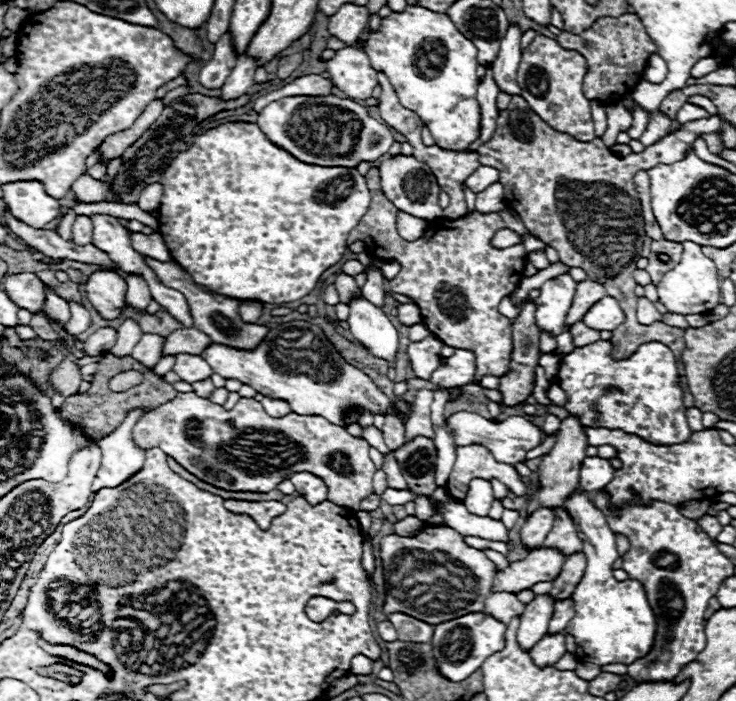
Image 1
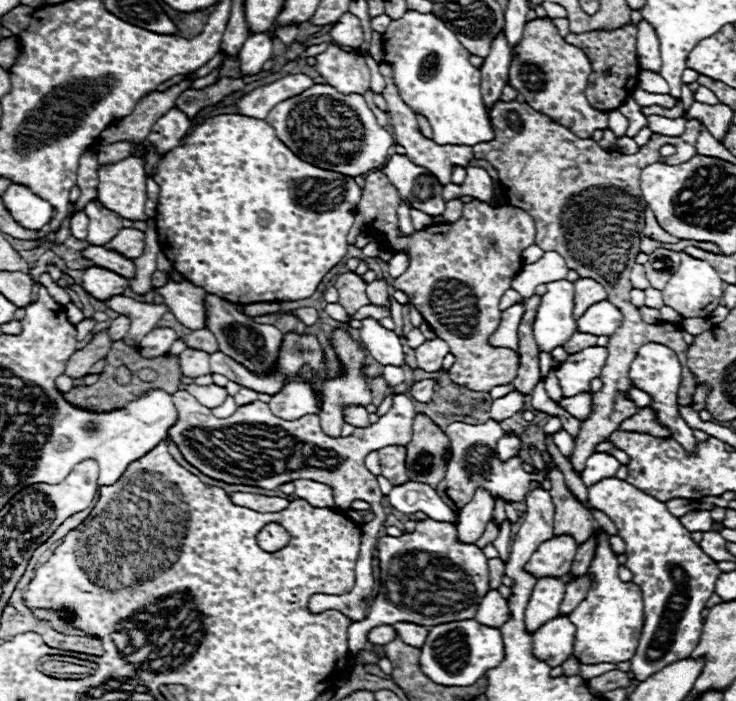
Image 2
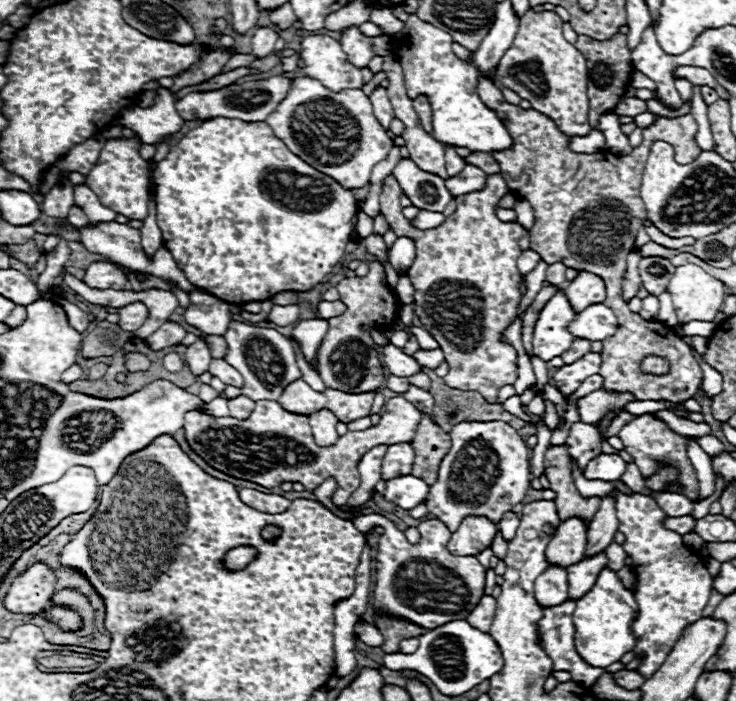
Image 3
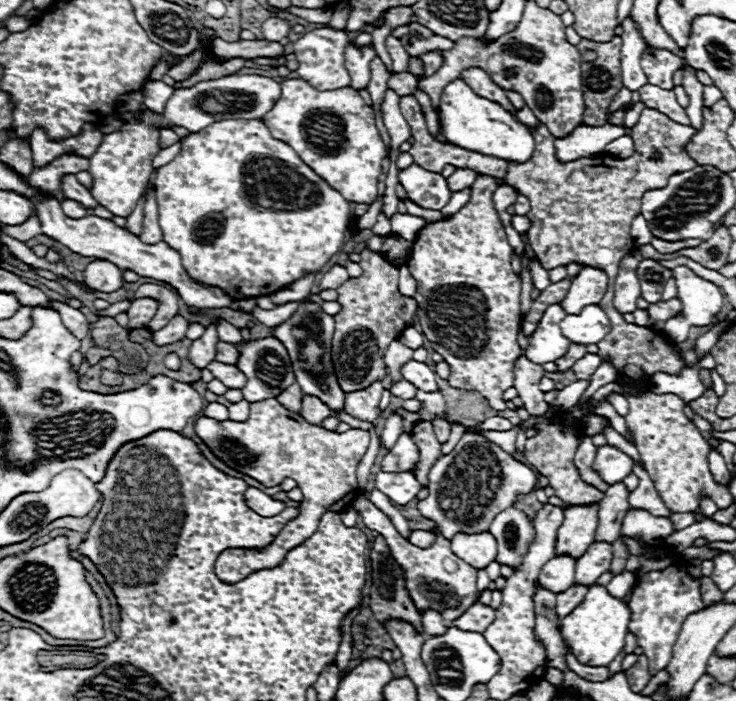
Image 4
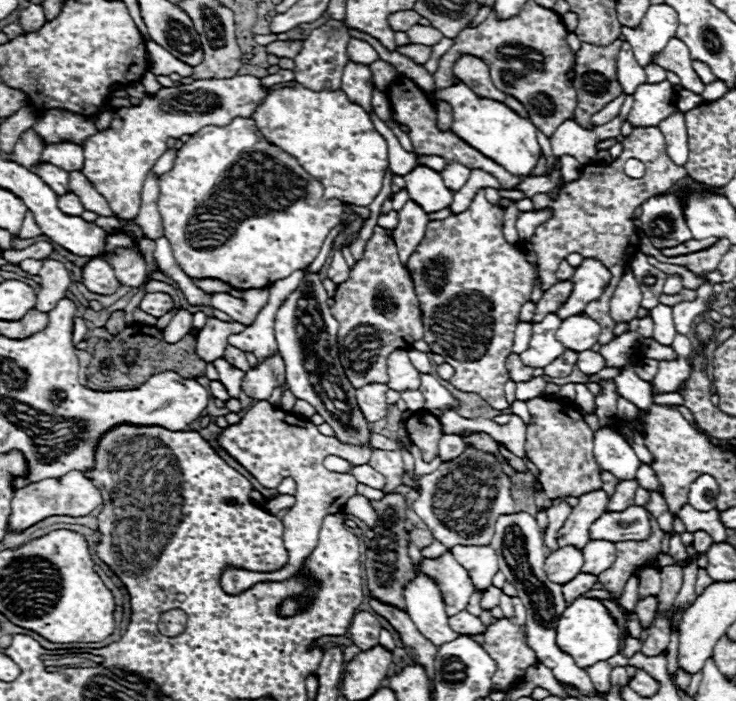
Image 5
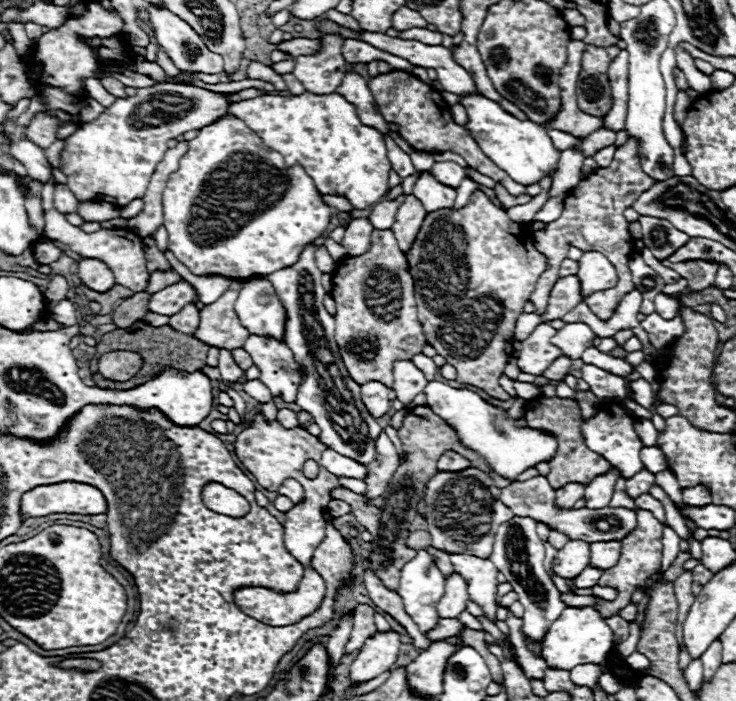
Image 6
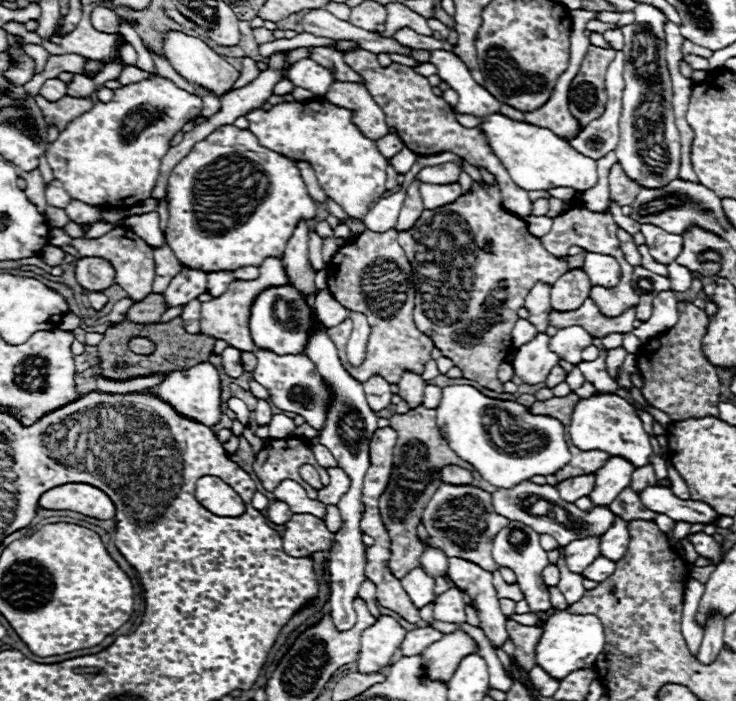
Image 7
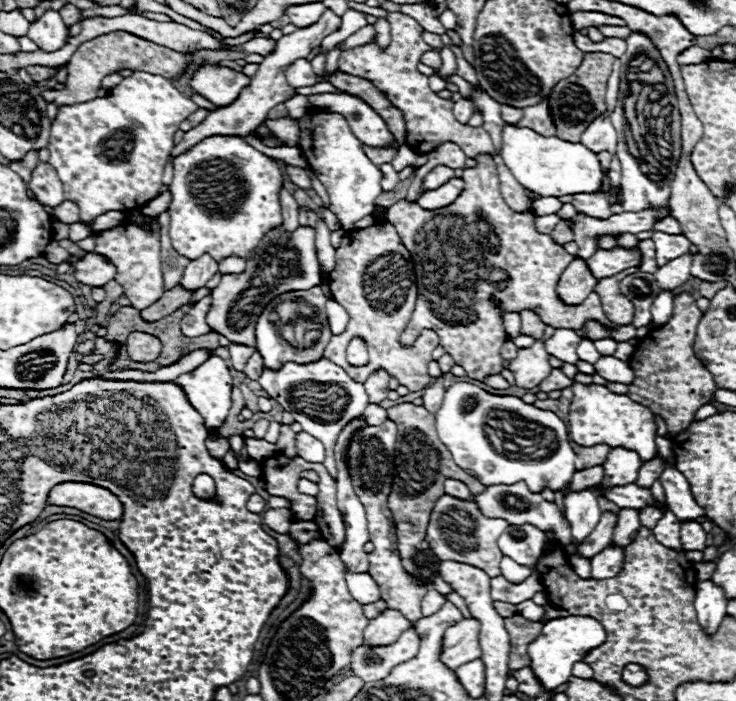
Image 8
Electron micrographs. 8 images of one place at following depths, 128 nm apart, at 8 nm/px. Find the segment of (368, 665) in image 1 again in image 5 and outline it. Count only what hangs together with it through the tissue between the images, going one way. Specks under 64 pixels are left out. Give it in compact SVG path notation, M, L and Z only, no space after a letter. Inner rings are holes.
M354 494L354 498L350 498L350 502L346 502L344 514L350 514L350 516L360 518L370 528L374 528L376 526L376 520L378 520L378 514L374 512L370 500L364 498L364 496L360 496L360 494ZM450 550L438 558L422 558L420 570L428 578L434 578L434 584L438 586L438 590L442 590L442 600L446 604L448 616L454 616L468 606L468 600L474 592L474 584L466 568L462 568L454 560Z

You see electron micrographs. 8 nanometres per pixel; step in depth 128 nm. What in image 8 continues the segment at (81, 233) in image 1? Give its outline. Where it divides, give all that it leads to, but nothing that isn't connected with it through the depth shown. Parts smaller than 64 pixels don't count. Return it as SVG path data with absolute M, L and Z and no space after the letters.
M40 162L34 172L32 172L32 180L28 182L28 188L34 190L34 194L38 196L40 204L44 206L60 206L66 198L64 198L64 190L62 190L62 182L56 176L56 170L48 164L48 162Z

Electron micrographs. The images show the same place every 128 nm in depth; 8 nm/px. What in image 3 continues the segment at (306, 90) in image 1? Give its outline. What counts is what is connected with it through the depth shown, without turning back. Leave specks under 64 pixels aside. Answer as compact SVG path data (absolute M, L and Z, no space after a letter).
M272 76L268 80L252 80L244 84L232 84L222 90L212 90L212 92L192 92L184 96L182 100L176 100L176 110L184 120L210 120L218 116L226 118L240 118L246 122L264 122L282 98L286 98L290 90L290 78L284 76Z

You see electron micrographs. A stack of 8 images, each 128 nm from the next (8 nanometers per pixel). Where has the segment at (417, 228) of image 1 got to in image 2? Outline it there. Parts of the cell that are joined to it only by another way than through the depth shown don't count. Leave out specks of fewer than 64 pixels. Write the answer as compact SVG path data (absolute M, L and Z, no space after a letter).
M400 202L398 206L398 228L402 234L416 232L416 228L412 226L412 218L410 218L410 206L406 206L404 202Z

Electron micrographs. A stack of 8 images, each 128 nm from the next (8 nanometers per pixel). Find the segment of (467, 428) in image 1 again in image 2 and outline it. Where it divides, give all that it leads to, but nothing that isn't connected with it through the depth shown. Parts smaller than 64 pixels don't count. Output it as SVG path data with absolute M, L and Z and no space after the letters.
M506 432L502 438L498 438L496 442L496 450L498 450L498 458L502 458L502 462L506 458L514 458L514 454L520 454L522 450L522 436L514 434L514 432Z

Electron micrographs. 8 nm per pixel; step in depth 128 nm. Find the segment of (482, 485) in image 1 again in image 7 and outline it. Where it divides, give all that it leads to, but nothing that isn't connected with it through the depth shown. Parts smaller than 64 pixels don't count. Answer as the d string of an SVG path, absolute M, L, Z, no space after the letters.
M448 558L448 578L460 586L472 600L482 624L480 628L486 632L488 640L494 646L504 646L508 632L504 628L506 616L500 610L500 600L492 584L492 572L482 570L478 564L464 558Z

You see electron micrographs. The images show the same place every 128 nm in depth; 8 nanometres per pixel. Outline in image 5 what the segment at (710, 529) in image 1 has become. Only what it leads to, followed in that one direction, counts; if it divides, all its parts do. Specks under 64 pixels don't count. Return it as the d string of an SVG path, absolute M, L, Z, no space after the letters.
M630 506L622 512L604 512L590 526L592 540L608 540L608 542L622 542L622 540L646 540L650 536L650 516L642 506Z

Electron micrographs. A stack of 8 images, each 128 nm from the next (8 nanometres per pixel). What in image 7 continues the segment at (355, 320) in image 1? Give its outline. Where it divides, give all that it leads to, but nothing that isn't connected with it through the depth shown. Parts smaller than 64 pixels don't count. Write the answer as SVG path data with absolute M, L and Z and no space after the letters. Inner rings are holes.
M444 386L442 388L442 398L436 408L436 424L442 432L442 436L450 442L450 448L466 462L470 462L484 480L498 488L512 488L522 480L528 480L532 476L546 476L554 474L566 462L570 462L570 450L566 444L566 430L556 418L548 416L534 416L528 412L526 406L518 402L508 402L508 400L494 400L484 394L480 394L474 386ZM490 406L502 406L502 410L510 410L526 430L538 430L538 434L546 434L546 446L542 450L534 450L534 454L526 454L526 458L510 458L510 454L502 454L490 438L486 438L486 430L482 430L482 414Z

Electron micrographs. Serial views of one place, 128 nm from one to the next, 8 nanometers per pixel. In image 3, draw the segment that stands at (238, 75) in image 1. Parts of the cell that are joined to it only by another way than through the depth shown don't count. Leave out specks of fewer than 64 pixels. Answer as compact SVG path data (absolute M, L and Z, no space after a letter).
M258 28L252 36L252 52L250 54L256 58L270 56L276 40L278 40L278 34L272 28Z

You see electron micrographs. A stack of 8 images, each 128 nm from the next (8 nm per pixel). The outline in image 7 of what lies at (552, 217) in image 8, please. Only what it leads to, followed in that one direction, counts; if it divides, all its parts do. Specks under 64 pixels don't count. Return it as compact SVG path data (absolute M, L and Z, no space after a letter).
M528 216L528 218L526 218L526 224L528 224L530 232L540 238L542 234L546 234L546 232L550 230L552 218L546 218L546 216Z

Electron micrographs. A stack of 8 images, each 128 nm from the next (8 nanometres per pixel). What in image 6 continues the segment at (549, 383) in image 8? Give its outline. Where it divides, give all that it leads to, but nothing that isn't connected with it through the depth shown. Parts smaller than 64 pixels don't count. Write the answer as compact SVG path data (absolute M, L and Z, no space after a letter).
M560 356L560 358L556 358L550 364L550 368L546 368L544 378L548 378L548 380L562 380L570 372L570 366L572 366L572 360L566 358L566 356Z

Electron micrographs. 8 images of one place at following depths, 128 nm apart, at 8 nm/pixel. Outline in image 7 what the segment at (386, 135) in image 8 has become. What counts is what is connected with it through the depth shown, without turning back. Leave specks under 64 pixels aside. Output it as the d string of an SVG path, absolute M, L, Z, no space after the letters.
M334 82L326 94L316 98L324 98L336 106L346 106L354 110L354 122L370 140L378 140L390 132L388 124L384 122L382 108L374 102L364 84Z

